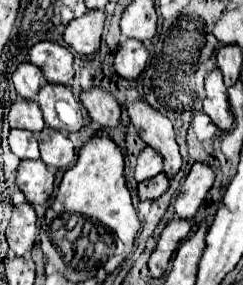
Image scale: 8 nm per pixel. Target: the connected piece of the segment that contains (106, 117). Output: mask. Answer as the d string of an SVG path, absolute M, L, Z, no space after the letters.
M92 88L90 92L82 92L82 106L88 110L88 116L98 122L102 128L114 128L120 122L120 106L114 96L106 90Z

